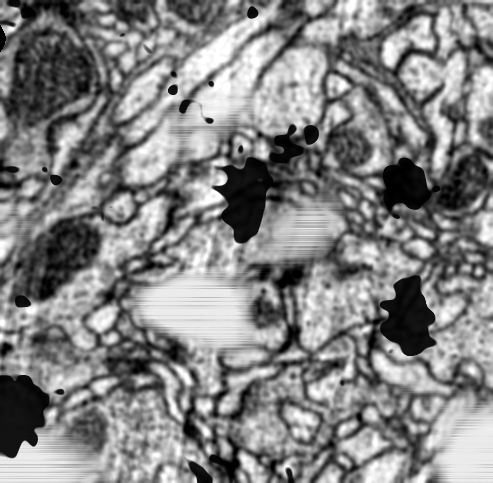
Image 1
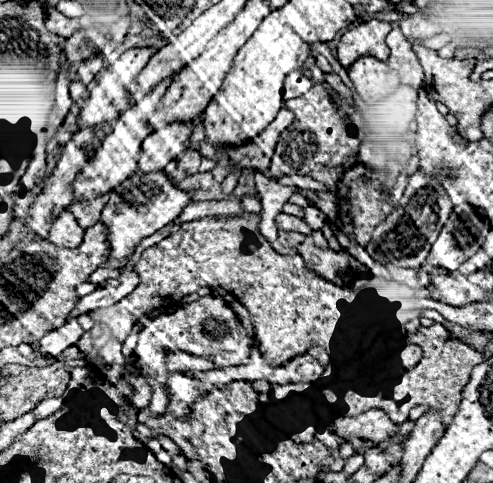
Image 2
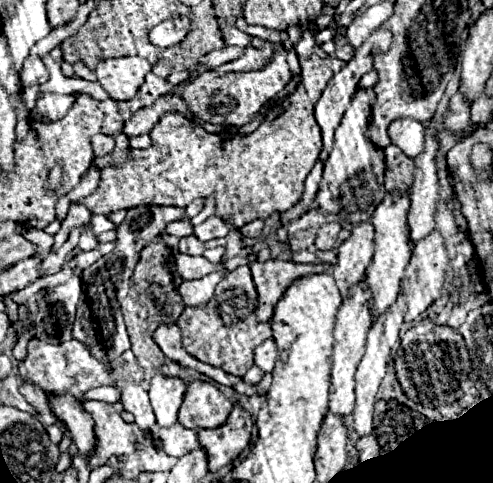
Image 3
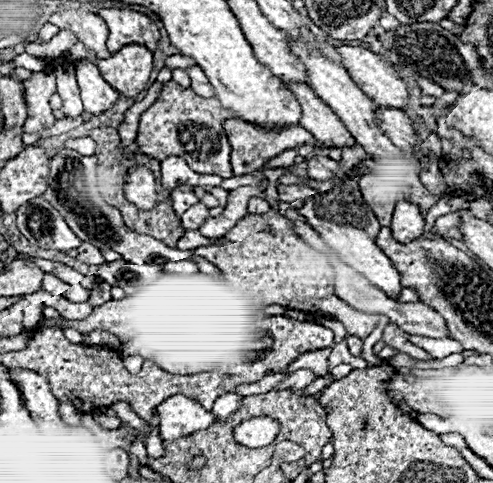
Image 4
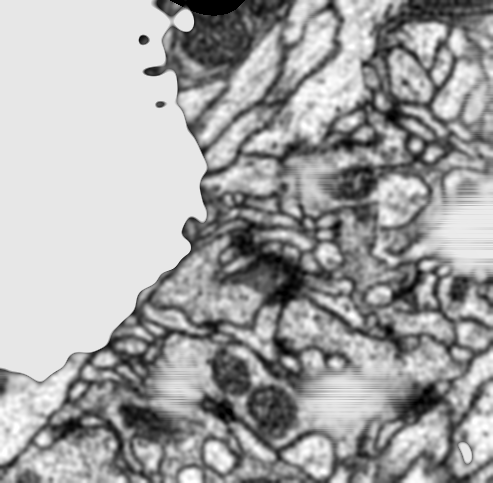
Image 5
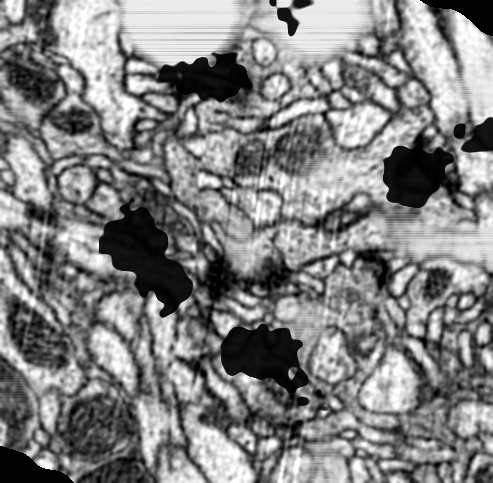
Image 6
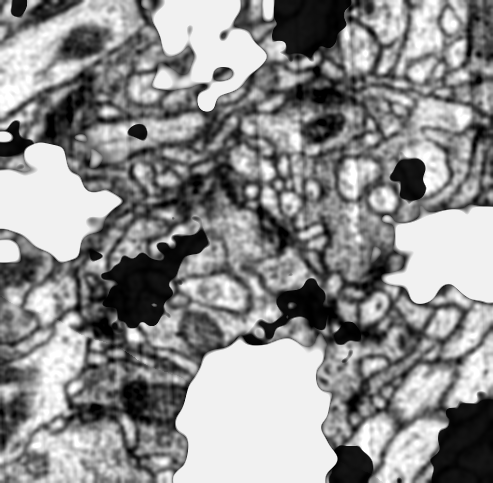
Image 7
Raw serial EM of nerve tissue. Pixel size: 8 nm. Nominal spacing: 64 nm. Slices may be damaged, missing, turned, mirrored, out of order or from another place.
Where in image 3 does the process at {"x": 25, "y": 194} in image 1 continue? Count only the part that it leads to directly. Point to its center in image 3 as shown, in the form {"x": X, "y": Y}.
{"x": 481, "y": 110}

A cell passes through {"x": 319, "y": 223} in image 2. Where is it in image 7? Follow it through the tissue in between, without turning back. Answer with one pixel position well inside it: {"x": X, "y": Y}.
{"x": 291, "y": 204}

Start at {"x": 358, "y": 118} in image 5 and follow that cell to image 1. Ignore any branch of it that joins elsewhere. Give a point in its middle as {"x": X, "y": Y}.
{"x": 336, "y": 85}

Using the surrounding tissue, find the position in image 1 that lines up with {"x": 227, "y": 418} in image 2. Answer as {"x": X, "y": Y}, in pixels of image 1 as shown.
{"x": 270, "y": 402}

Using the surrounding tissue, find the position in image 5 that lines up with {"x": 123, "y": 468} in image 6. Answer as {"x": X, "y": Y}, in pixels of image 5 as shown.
{"x": 265, "y": 1}

